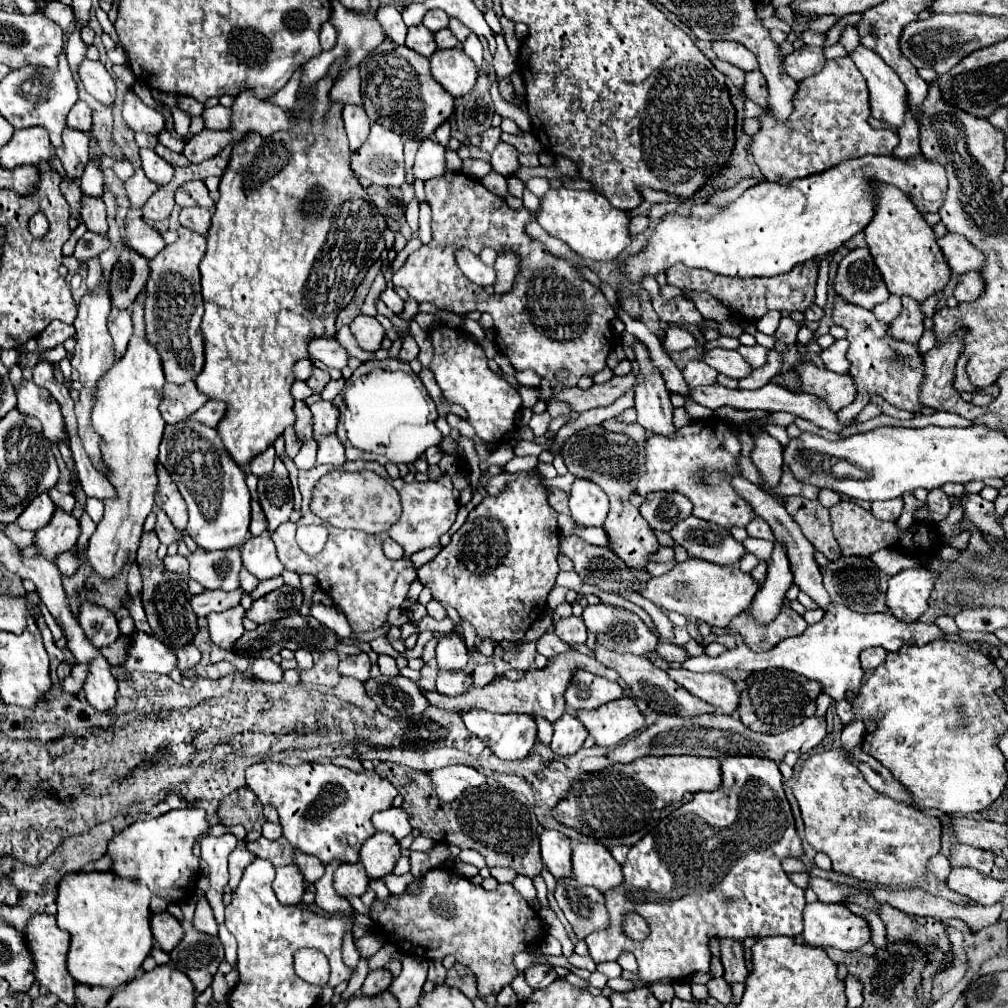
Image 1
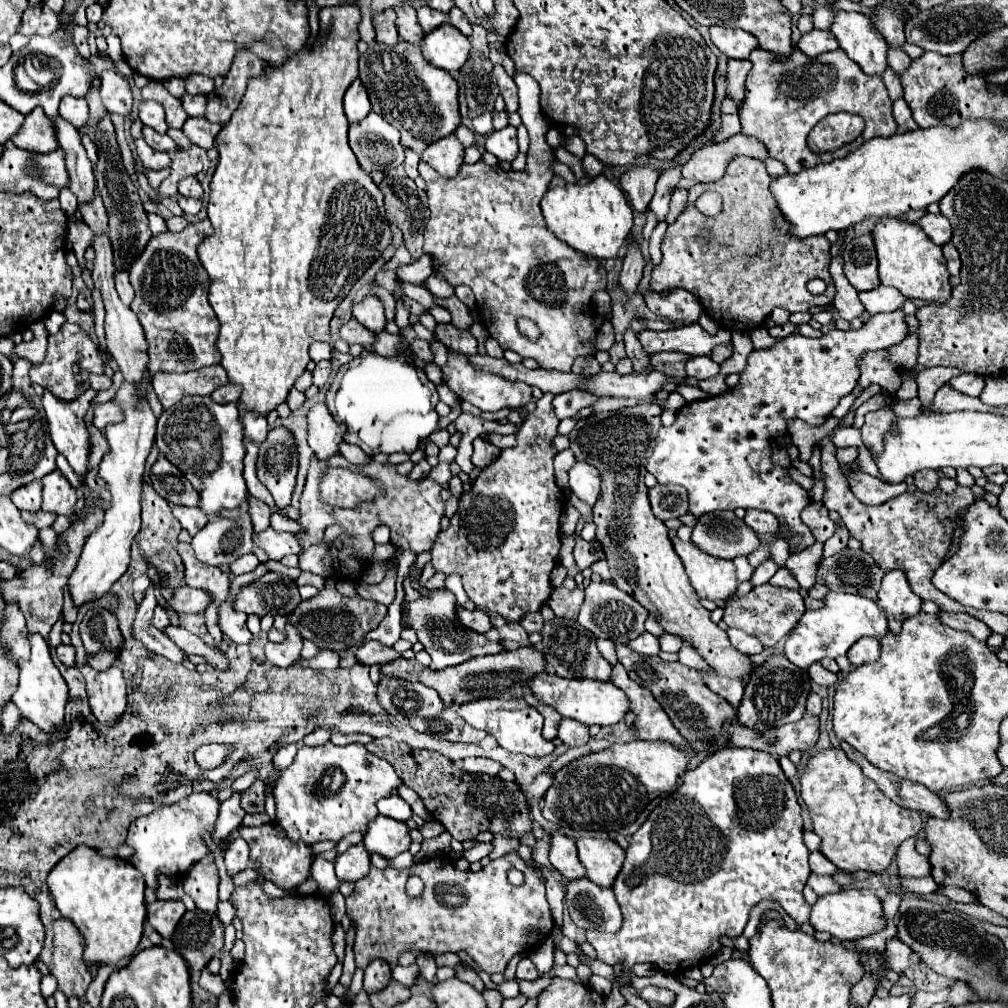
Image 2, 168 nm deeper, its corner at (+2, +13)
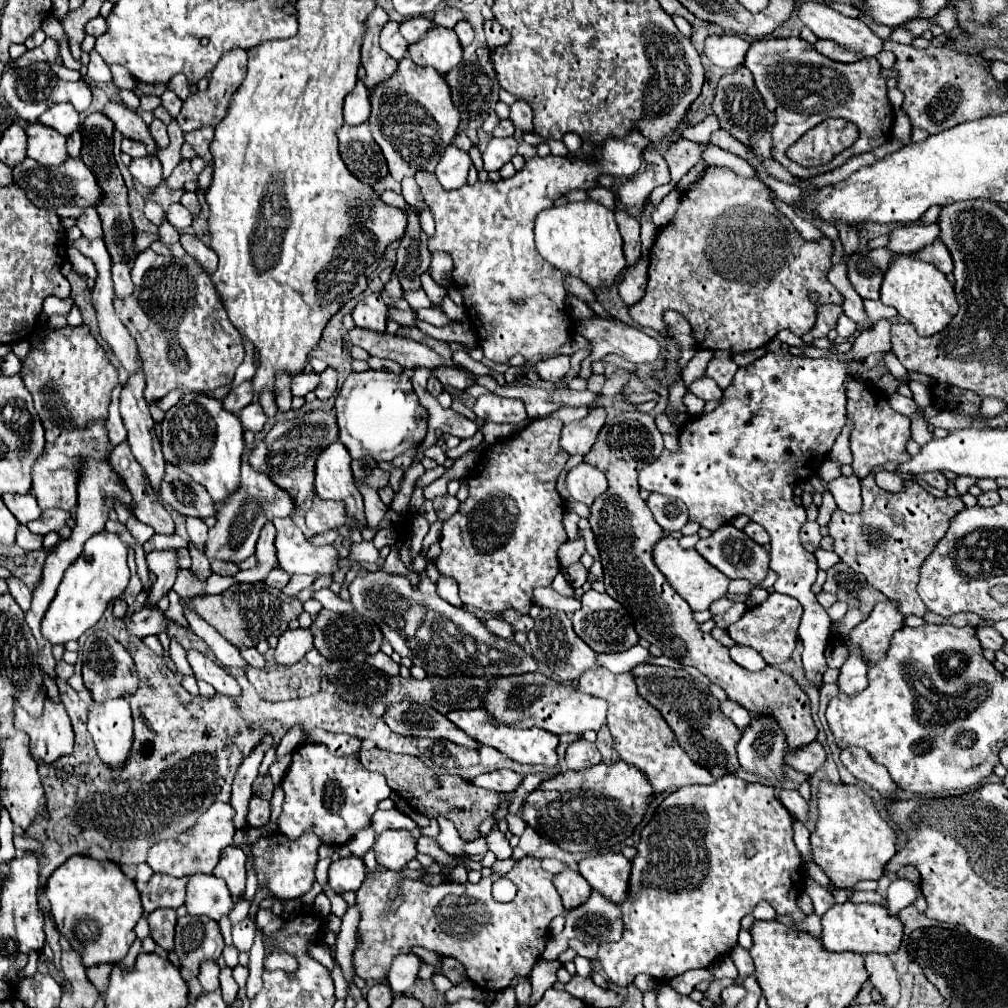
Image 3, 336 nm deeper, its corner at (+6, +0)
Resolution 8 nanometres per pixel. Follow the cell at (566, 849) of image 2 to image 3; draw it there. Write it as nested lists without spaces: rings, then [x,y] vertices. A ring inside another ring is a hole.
[[[566,867],[566,871],[562,871],[554,877],[554,887],[556,887],[558,895],[562,897],[566,911],[582,905],[590,897],[590,891],[592,891],[588,881],[570,867]]]

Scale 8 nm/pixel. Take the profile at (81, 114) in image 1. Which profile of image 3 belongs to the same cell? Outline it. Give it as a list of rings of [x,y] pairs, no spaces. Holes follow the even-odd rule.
[[[62,103],[62,105],[54,105],[48,111],[44,111],[38,117],[38,123],[48,125],[68,137],[72,131],[78,129],[80,119],[78,119],[78,113],[74,111],[74,107],[70,107],[70,103]]]

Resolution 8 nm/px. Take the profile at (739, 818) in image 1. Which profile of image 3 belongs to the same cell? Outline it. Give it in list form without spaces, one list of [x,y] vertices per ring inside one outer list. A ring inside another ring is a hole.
[[[724,775],[714,785],[690,785],[690,787],[682,787],[682,789],[670,793],[658,805],[654,817],[642,829],[642,837],[640,837],[640,843],[636,847],[638,847],[638,855],[632,861],[630,897],[628,897],[628,901],[622,903],[622,915],[624,915],[624,933],[622,933],[622,939],[616,941],[616,943],[604,943],[604,945],[600,945],[600,951],[598,951],[598,961],[602,963],[602,967],[604,967],[606,975],[608,975],[608,981],[614,983],[614,985],[618,985],[618,987],[630,985],[634,981],[634,977],[640,975],[640,973],[652,975],[656,981],[666,983],[668,979],[678,977],[678,975],[682,975],[682,973],[686,973],[690,969],[706,969],[712,961],[716,961],[722,955],[728,955],[736,947],[738,931],[740,931],[740,919],[744,915],[752,913],[754,907],[760,901],[768,901],[778,915],[790,913],[794,917],[796,925],[806,917],[798,909],[798,905],[796,905],[796,899],[802,893],[802,887],[804,885],[802,885],[802,875],[800,875],[800,853],[798,853],[798,849],[796,849],[796,845],[792,841],[792,817],[784,809],[784,805],[776,799],[774,787],[770,787],[770,785],[746,783],[746,781],[742,781],[742,779],[734,777],[734,775]],[[748,841],[752,841],[756,845],[756,851],[758,853],[754,857],[746,857],[746,843]]]

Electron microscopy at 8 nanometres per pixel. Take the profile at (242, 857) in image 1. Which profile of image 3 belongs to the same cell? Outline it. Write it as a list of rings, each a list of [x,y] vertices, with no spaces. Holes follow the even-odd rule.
[[[230,845],[230,847],[226,847],[226,851],[222,851],[220,861],[212,871],[214,877],[222,877],[226,881],[234,899],[238,899],[240,893],[244,893],[244,885],[246,885],[244,863],[246,863],[244,851],[240,847]]]

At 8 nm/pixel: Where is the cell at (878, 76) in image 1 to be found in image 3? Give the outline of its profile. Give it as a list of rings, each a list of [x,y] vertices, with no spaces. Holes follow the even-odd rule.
[[[802,1],[798,7],[798,17],[816,33],[818,39],[832,39],[850,51],[862,53],[864,57],[878,55],[882,51],[882,39],[866,23],[844,17],[826,3]]]

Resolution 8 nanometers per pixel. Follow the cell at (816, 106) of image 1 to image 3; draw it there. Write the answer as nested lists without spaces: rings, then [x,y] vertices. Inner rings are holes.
[[[802,37],[786,39],[762,39],[754,41],[746,53],[744,65],[752,71],[758,91],[770,111],[776,113],[774,137],[774,159],[782,163],[792,175],[808,179],[814,171],[792,163],[786,157],[789,149],[808,129],[829,118],[844,118],[860,129],[860,153],[872,151],[886,143],[892,133],[894,109],[888,101],[886,77],[880,75],[880,63],[876,57],[860,59],[856,63],[838,63],[818,55],[814,45]]]

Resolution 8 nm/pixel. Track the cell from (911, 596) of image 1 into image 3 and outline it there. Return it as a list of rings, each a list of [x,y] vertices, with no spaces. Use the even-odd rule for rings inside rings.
[[[884,601],[874,607],[874,611],[852,629],[850,639],[858,643],[860,657],[874,665],[884,659],[894,631],[904,627],[904,615],[898,613],[894,601]]]

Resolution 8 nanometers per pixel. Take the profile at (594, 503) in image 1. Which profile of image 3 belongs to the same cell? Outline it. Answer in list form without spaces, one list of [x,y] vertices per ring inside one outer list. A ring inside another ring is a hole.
[[[580,463],[576,465],[570,473],[568,473],[568,491],[576,501],[582,501],[586,505],[592,505],[596,497],[600,497],[608,483],[606,477],[602,475],[602,471],[598,471],[596,467],[590,467],[588,463]]]

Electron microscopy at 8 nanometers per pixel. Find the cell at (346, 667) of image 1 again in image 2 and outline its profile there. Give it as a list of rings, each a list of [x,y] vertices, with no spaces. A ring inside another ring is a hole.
[[[366,642],[356,650],[356,660],[364,666],[372,666],[372,664],[386,664],[390,660],[400,658],[400,654],[394,648],[382,646],[380,642]]]

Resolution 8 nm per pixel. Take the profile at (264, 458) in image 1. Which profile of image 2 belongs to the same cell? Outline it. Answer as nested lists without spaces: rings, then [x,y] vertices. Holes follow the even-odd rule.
[[[256,412],[244,414],[242,424],[244,424],[244,438],[246,440],[256,442],[256,444],[262,444],[266,440],[268,424],[266,424],[266,418],[262,414],[256,414]]]

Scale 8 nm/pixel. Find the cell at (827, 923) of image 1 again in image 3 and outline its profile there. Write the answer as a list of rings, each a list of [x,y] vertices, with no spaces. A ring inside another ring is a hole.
[[[842,903],[834,905],[822,915],[822,943],[828,951],[856,951],[856,953],[896,953],[902,943],[902,923],[898,917],[890,915],[884,905],[868,903]]]

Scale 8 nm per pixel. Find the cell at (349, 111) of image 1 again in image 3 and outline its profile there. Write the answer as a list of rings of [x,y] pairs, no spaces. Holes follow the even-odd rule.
[[[358,79],[356,87],[344,101],[344,121],[350,125],[360,125],[370,117],[370,97],[364,83]]]

